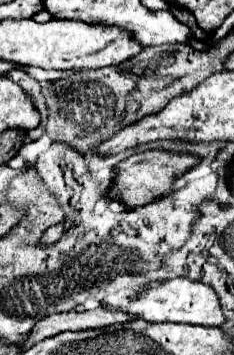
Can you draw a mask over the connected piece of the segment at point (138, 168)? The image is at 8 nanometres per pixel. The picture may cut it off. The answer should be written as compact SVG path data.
M156 149L134 153L132 157L128 157L126 161L114 167L114 173L116 173L112 181L112 189L116 191L114 199L124 203L128 209L144 207L152 203L154 199L162 197L162 193L166 193L172 187L172 181L180 177L184 171L188 171L192 165L196 165L196 161L198 159L194 155L176 155L176 153L166 153L166 151L156 151Z

